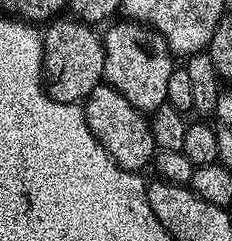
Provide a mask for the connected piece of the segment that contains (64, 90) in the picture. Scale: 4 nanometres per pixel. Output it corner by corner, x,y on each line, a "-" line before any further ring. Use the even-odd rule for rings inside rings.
73,17
55,18
46,29
42,35
44,86
56,101
81,104
104,79
102,35
94,32
91,24

